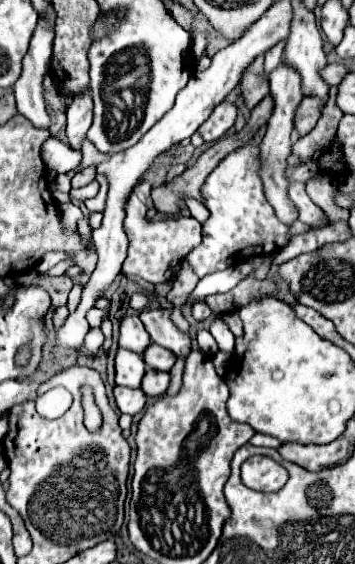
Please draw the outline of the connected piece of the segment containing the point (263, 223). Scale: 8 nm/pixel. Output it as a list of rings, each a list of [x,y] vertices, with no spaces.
[[[242,145],[228,153],[206,179],[202,195],[204,205],[210,211],[210,219],[202,225],[202,243],[186,255],[188,265],[198,277],[206,277],[226,267],[236,267],[240,261],[254,255],[272,255],[274,249],[278,251],[288,243],[290,225],[282,223],[274,215],[274,209],[264,195],[260,165],[260,147]]]

